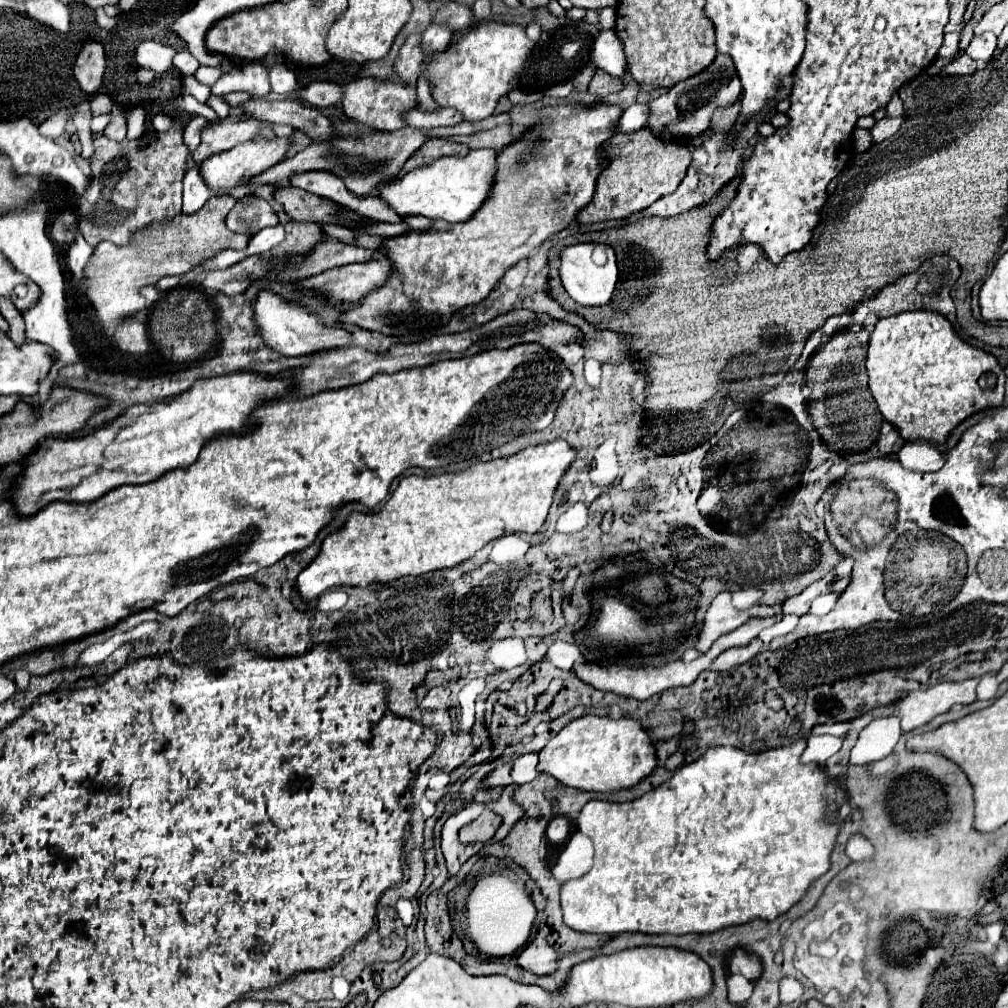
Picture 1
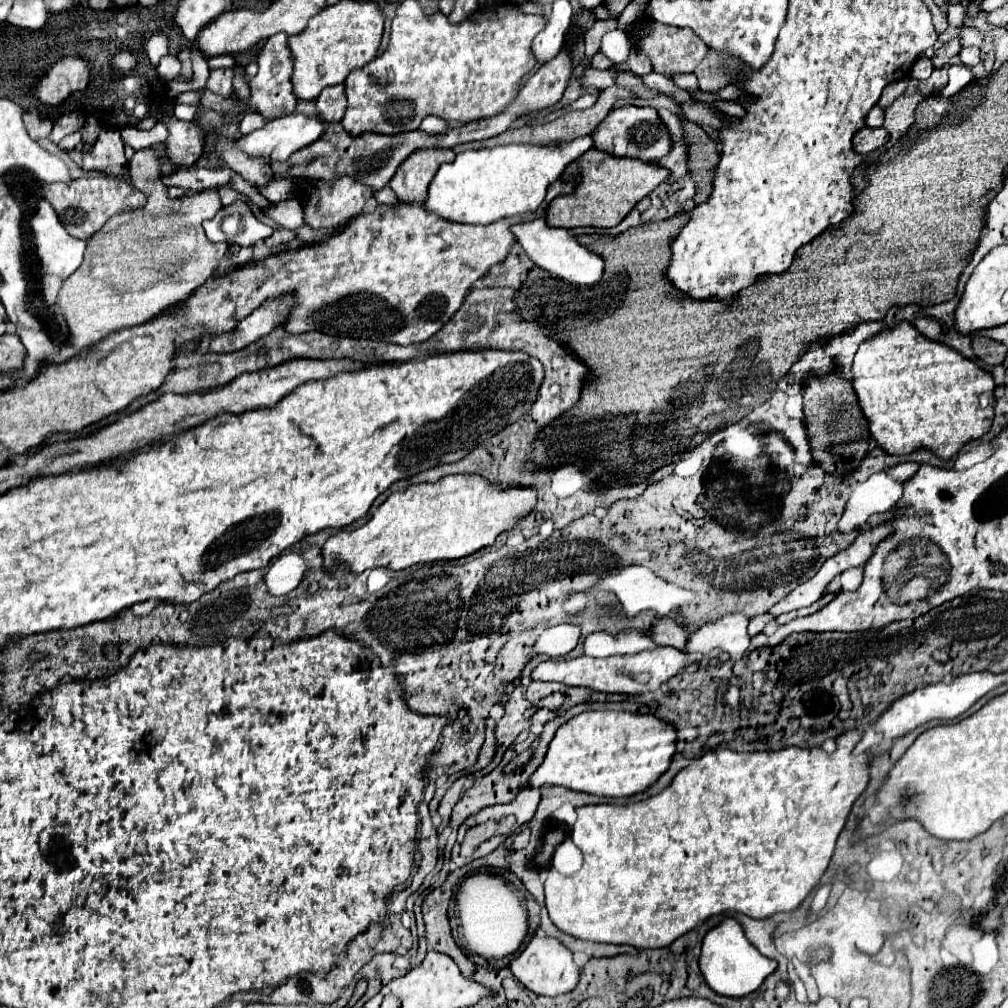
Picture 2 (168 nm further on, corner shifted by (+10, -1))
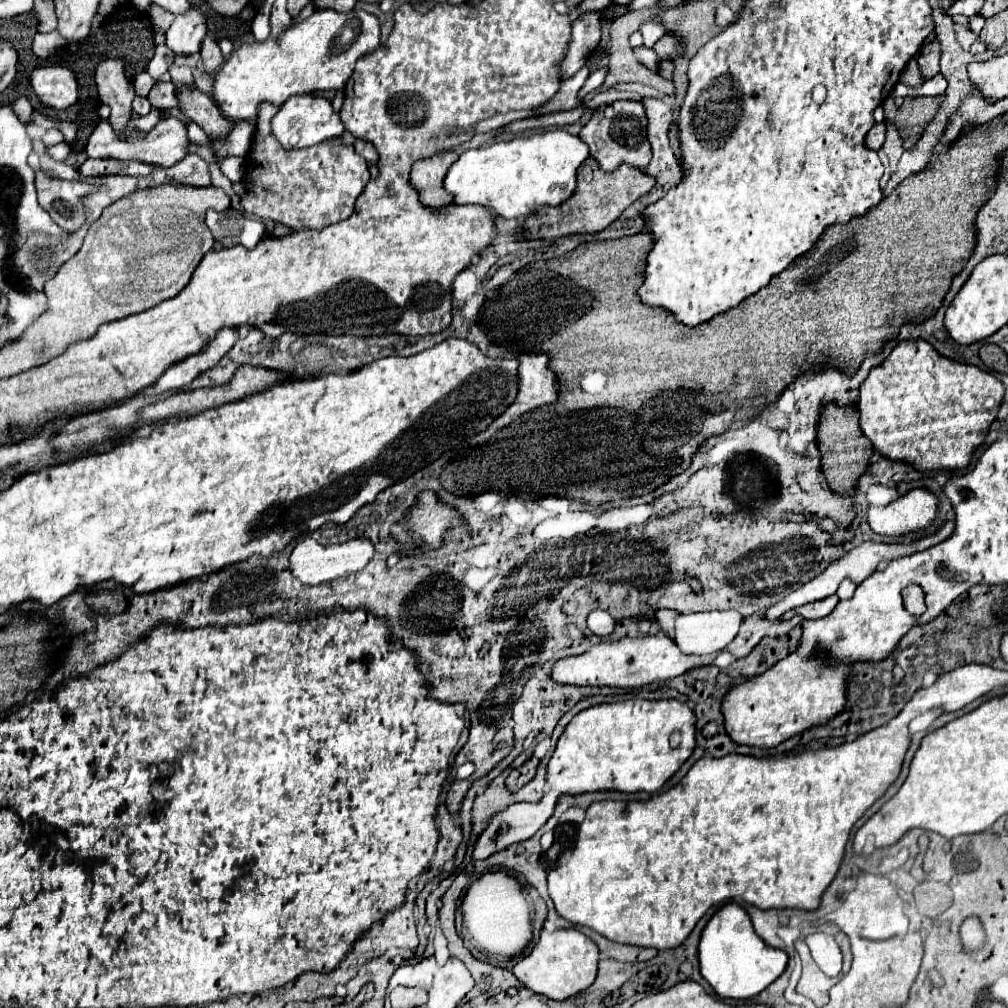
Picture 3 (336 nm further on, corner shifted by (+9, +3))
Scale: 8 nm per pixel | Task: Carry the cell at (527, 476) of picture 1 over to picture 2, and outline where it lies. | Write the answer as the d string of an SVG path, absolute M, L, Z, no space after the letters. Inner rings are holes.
M451 474L441 478L435 484L415 484L403 492L393 492L373 514L373 518L351 532L339 532L327 540L323 546L325 564L333 570L333 560L341 558L349 564L349 570L361 574L371 568L391 568L403 570L413 564L421 562L435 562L435 560L459 560L465 556L475 554L477 550L491 546L495 538L503 530L511 530L517 520L527 516L537 504L537 490L535 488L509 488L501 490L495 484L489 484L485 478L477 474Z

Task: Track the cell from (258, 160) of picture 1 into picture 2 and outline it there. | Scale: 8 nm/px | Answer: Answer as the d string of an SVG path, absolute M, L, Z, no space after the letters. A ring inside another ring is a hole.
M293 112L293 114L281 116L279 120L271 120L267 126L243 136L237 144L243 152L247 152L251 156L261 156L267 162L283 162L293 152L297 152L297 150L313 144L317 138L321 138L325 130L327 130L327 124L319 116L307 116L301 112Z

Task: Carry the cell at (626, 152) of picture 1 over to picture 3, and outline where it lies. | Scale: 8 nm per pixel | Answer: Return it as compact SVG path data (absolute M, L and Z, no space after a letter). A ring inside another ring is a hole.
M586 158L578 170L578 186L574 194L556 208L544 206L544 210L536 210L536 218L524 222L524 232L528 238L544 238L554 240L560 236L570 236L578 232L598 232L610 226L632 202L640 196L648 194L654 188L656 180L642 172L640 168L620 164L612 172L604 172L594 158Z

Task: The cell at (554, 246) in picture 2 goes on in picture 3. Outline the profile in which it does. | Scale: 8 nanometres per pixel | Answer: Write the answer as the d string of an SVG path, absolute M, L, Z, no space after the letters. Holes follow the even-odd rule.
M550 130L544 134L522 136L510 142L498 142L488 148L466 150L448 170L444 178L444 190L454 198L454 204L480 204L490 206L502 218L514 218L524 222L546 204L562 204L576 188L576 170L588 158L588 146L566 130Z

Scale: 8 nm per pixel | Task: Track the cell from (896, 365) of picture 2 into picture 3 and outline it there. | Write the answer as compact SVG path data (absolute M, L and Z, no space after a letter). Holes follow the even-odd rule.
M908 340L898 344L890 356L882 364L874 366L862 382L858 400L860 428L864 436L872 440L874 448L890 460L910 462L918 470L960 470L968 466L974 448L982 444L984 434L996 420L1002 396L1004 384L990 372L940 356L926 340Z

